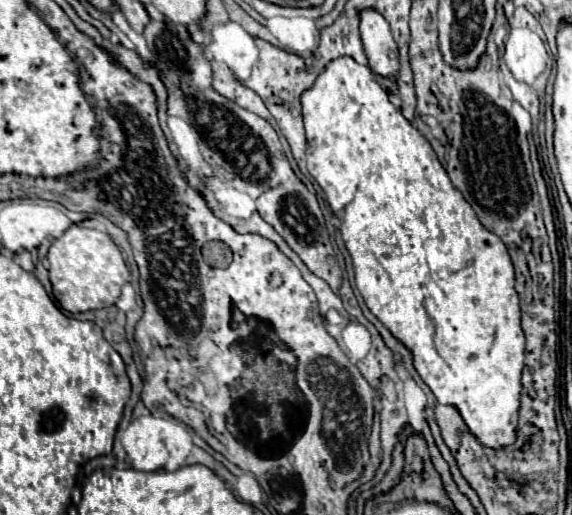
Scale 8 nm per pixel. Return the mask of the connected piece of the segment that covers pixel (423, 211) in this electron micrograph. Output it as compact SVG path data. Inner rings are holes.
M338 57L326 65L326 69L316 77L314 85L302 93L302 117L304 117L304 129L306 129L306 165L308 173L316 179L316 183L324 189L326 201L334 215L342 221L340 233L346 243L346 249L352 257L354 275L356 275L356 287L362 293L366 305L370 311L392 331L396 339L400 339L414 355L414 367L424 379L424 383L432 389L436 399L444 405L454 405L460 415L464 417L468 429L476 435L476 439L492 449L508 447L516 439L516 423L518 423L518 409L520 409L520 373L524 367L524 333L520 327L520 303L518 293L514 289L514 267L510 261L510 255L502 243L502 239L488 229L482 227L476 213L472 211L470 203L452 187L448 173L440 165L434 149L426 141L426 137L412 127L412 123L396 109L388 93L380 87L370 67L356 63L352 57Z

